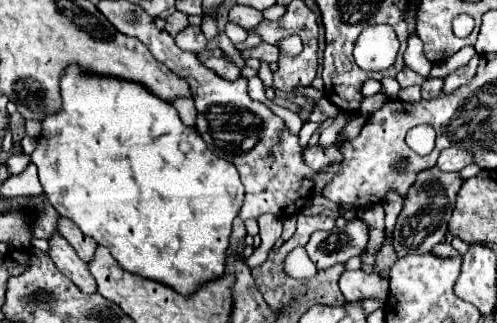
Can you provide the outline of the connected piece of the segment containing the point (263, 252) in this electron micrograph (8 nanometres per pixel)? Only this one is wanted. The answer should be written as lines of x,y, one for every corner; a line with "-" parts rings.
263,214
263,216
259,216
257,218
259,220
259,236
261,236
261,246
253,252
253,256
251,258
245,258
245,264
247,264
247,268
251,270
251,268
255,268
255,266
259,266
265,258
267,258
267,254
271,252
271,248
273,248
273,244
279,240
279,236
281,236
281,218
277,218
277,216
273,216
273,214

